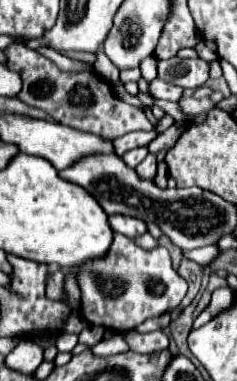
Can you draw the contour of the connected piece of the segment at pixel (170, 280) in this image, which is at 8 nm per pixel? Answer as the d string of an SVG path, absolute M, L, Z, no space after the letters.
M115 234L113 244L107 250L105 258L85 260L73 272L81 290L81 314L87 320L87 324L97 324L119 334L135 330L147 318L159 316L167 310L175 310L187 294L187 282L173 270L169 252L163 246L155 246L153 250L143 250L135 240L121 234Z

